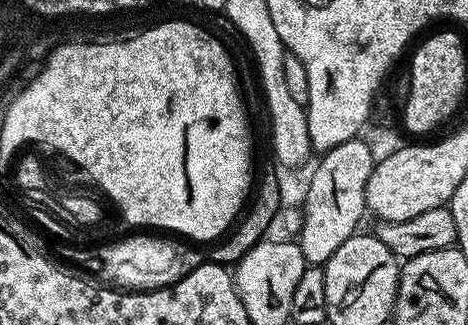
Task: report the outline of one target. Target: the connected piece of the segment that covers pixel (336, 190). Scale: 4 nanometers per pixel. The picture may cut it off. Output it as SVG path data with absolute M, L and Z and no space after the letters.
M355 137L336 145L321 156L318 168L310 179L310 188L306 191L306 200L300 203L304 212L302 230L296 241L304 253L307 264L324 265L359 230L358 222L367 214L366 186L368 177L372 177L375 160L372 149L365 138Z

